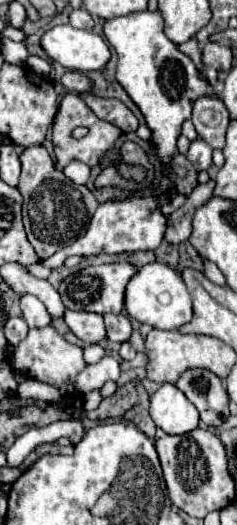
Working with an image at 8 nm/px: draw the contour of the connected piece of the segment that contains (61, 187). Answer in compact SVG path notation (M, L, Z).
M30 146L20 154L22 162L22 176L18 190L24 198L22 204L22 216L24 216L24 228L28 242L40 256L40 260L52 256L60 248L72 244L78 236L86 232L86 226L96 212L96 198L94 194L80 184L74 184L70 178L66 178L60 170L56 170L54 160L46 152L44 146Z

